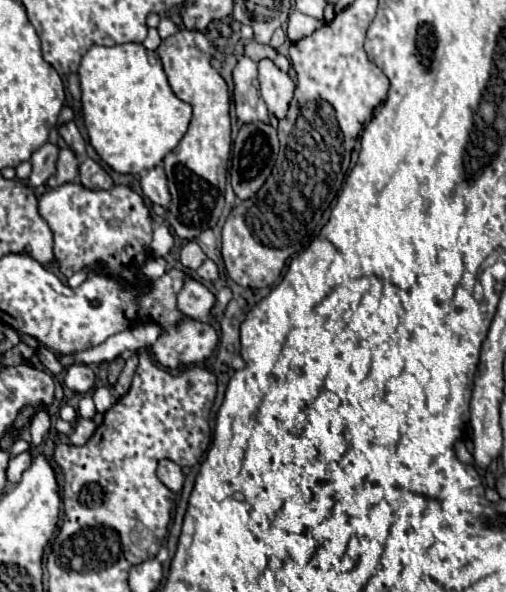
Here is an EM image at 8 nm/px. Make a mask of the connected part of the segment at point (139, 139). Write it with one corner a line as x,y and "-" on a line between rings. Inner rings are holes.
124,43
114,47
94,45
82,57
78,77
80,77
80,89
82,89
84,123
88,129
90,143
96,149
96,153
114,171
132,173
132,175
148,171
158,163
162,163
164,155
170,153
184,137
192,117
192,107
174,95
156,51
148,51
140,43

